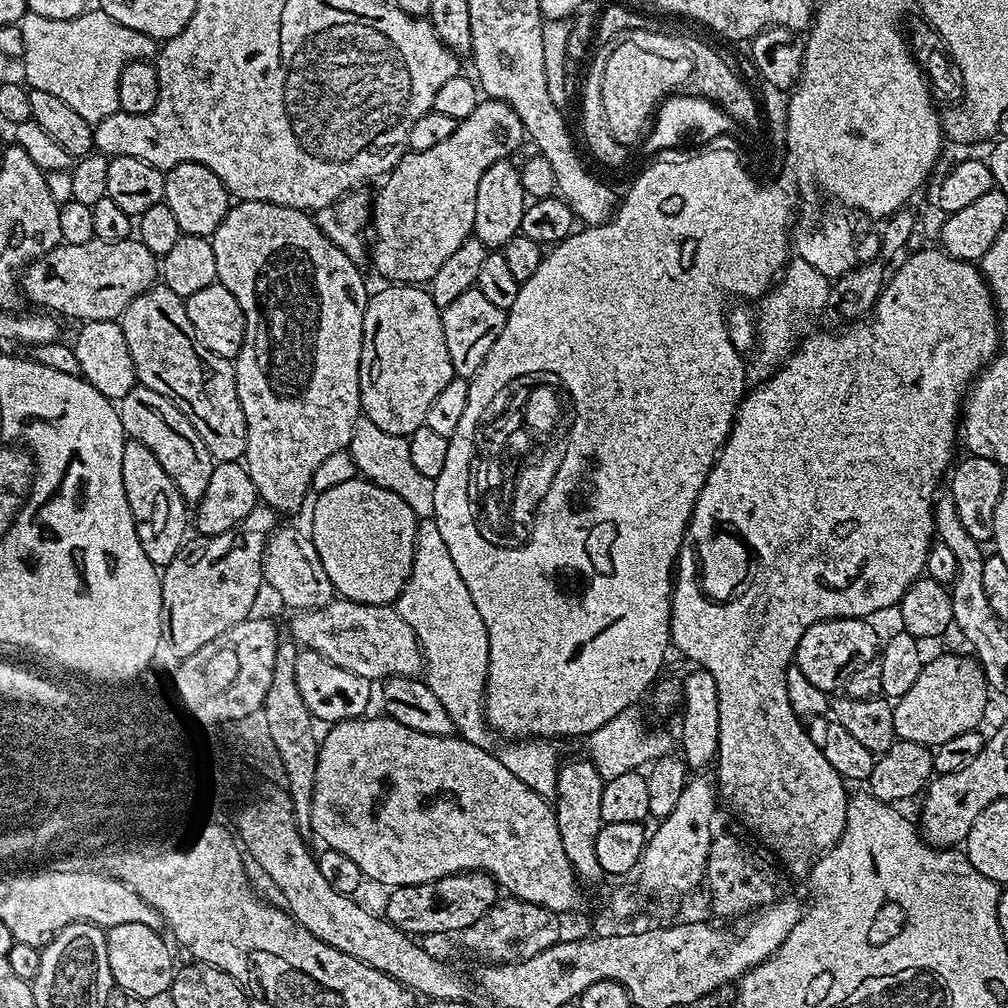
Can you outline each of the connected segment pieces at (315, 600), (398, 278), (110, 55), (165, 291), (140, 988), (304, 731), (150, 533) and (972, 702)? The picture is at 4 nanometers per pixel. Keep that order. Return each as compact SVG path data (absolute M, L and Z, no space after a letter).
M277 527L269 536L264 547L264 584L276 591L276 596L288 608L307 610L326 607L334 599L334 589L326 570L322 570L322 558L314 546L311 535L299 532L296 528Z
M491 98L481 99L479 106L474 110L474 114L470 114L467 118L457 123L454 134L450 134L450 138L446 138L443 142L438 142L438 146L430 146L430 150L422 150L414 152L405 151L403 158L393 166L392 171L383 177L380 193L374 196L370 204L370 228L374 233L376 231L376 241L370 244L370 260L372 256L372 264L376 267L376 272L380 276L385 276L385 281L395 282L397 284L415 284L417 286L427 285L434 278L434 274L438 274L438 270L442 270L442 265L446 263L446 258L450 258L450 254L454 254L454 250L458 250L458 246L462 246L462 242L466 242L472 235L472 227L474 226L474 198L478 198L478 182L482 182L482 174L486 174L486 170L490 170L490 166L494 166L494 162L509 159L520 148L520 143L525 142L526 135L524 126L519 120L518 114L506 102Z
M89 10L78 18L69 20L42 18L42 14L27 11L20 19L19 28L25 47L22 57L23 83L31 90L46 90L46 94L54 94L57 98L62 98L66 106L72 107L80 117L86 118L86 122L93 126L110 118L110 114L120 112L118 78L122 78L122 70L127 64L139 60L151 61L158 52L158 41L154 37L148 37L138 30L122 26L120 22L110 18L110 15L99 10Z
M160 282L138 294L130 306L120 316L118 321L122 334L126 338L126 346L130 350L130 358L134 362L136 379L143 387L154 390L154 394L162 394L162 398L170 401L198 430L198 438L206 442L213 461L239 461L248 445L246 430L246 414L242 414L242 402L238 402L238 386L236 385L235 363L210 350L197 342L192 335L190 318L184 309L184 300L174 294L169 285Z
M125 922L122 926L107 929L106 958L110 958L110 974L115 987L134 994L140 1000L151 1002L172 987L172 978L176 975L177 961L172 961L169 941L159 935L157 929L142 926L142 922Z
M286 638L279 641L276 658L274 658L272 681L270 681L270 688L265 696L263 710L268 720L272 740L276 745L276 751L285 765L286 775L288 775L286 791L291 798L296 825L304 840L311 841L313 835L310 806L312 805L313 780L316 773L319 741L318 736L314 734L314 728L316 728L314 719L309 714L296 684L296 658L299 651L299 645L294 640Z
M129 439L122 450L122 486L126 486L126 502L130 506L138 542L142 542L146 558L157 566L170 563L189 535L190 508L178 486L174 486L170 474L162 470L158 458L154 458L146 445L138 440Z
M936 656L925 663L923 670L918 674L914 686L906 690L895 701L893 707L894 730L897 740L906 742L918 742L925 744L927 748L935 749L937 744L950 742L957 734L975 732L981 727L984 720L984 711L988 708L988 696L990 696L989 684L977 659L967 656Z

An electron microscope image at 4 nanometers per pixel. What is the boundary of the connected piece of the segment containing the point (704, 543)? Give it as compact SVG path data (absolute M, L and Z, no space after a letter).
M924 247L928 248L914 253L893 276L891 273L876 299L874 314L869 315L866 322L849 323L841 332L813 331L805 335L792 355L773 371L776 373L745 395L736 411L728 440L720 449L716 464L708 471L708 480L698 494L698 502L694 502L684 545L680 547L674 569L671 647L675 651L677 648L686 659L693 660L691 663L695 667L705 668L710 678L714 678L714 686L718 686L718 750L714 776L718 781L719 799L723 807L725 804L773 852L771 855L782 868L784 863L783 871L792 876L807 877L817 860L842 838L850 799L850 792L844 789L844 777L826 762L826 754L819 743L808 737L807 730L800 725L803 724L801 717L790 706L788 670L793 667L796 647L802 642L802 634L823 620L872 618L875 612L895 609L912 583L925 575L926 558L936 531L933 516L933 503L938 496L936 487L954 464L952 451L956 444L958 448L962 405L972 381L996 359L1001 347L998 313L984 273L975 263L954 258L939 247Z

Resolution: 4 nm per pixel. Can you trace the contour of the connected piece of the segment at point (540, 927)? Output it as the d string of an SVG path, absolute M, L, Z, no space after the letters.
M500 898L496 905L486 910L486 914L482 914L482 918L478 918L478 922L474 922L474 926L459 933L458 940L474 955L481 956L484 962L515 964L526 958L534 958L542 950L558 943L560 932L548 920L551 920L549 913L538 904L515 898Z

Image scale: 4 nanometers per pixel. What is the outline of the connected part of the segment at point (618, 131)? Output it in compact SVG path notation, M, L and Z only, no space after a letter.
M622 42L612 60L606 57L606 70L602 77L602 106L606 110L606 122L610 126L610 134L614 134L614 138L618 138L618 142L623 144L639 145L660 105L677 90L683 89L690 76L688 61L664 60L663 57L652 56L648 48L636 46L634 42Z

